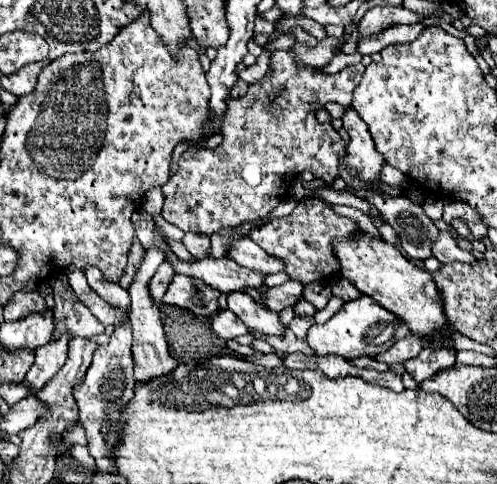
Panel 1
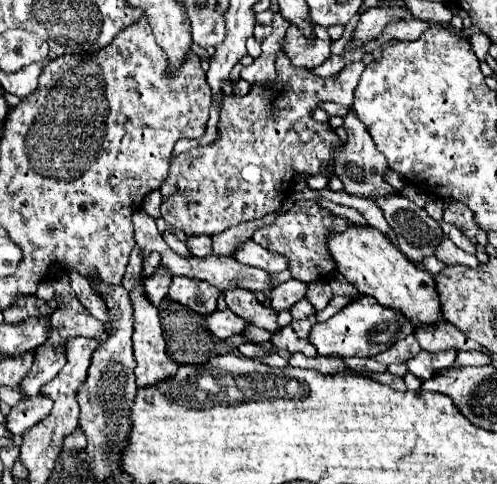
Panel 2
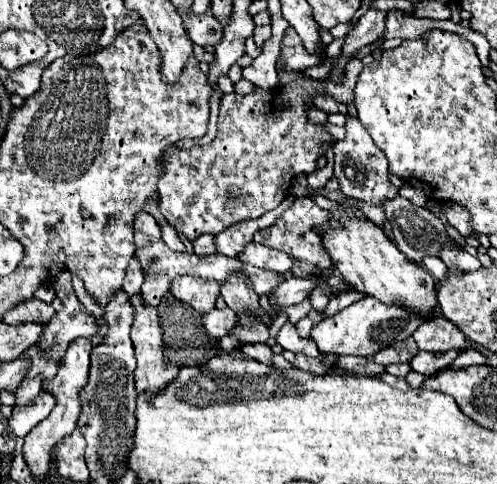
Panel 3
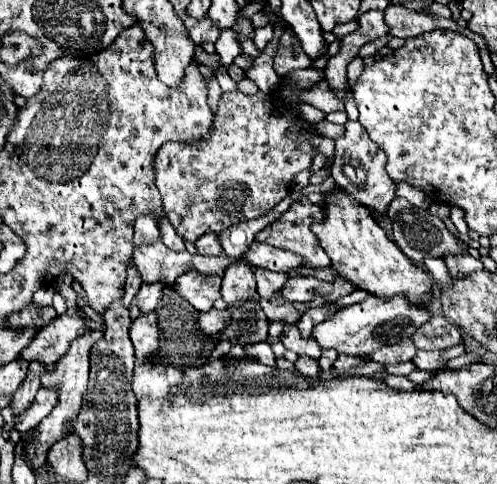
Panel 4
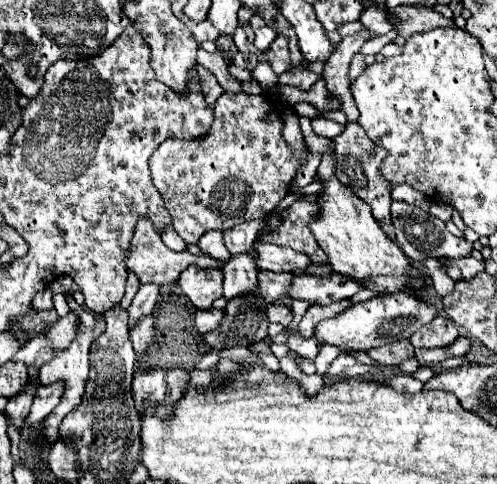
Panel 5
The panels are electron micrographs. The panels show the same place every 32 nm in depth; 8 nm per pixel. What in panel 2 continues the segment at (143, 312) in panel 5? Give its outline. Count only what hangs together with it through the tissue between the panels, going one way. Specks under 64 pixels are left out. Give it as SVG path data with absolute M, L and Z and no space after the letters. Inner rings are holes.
M160 270L156 276L150 276L150 278L144 282L144 292L146 292L150 304L158 306L158 304L162 302L162 298L168 294L170 280L172 280L172 276L170 276L166 270Z

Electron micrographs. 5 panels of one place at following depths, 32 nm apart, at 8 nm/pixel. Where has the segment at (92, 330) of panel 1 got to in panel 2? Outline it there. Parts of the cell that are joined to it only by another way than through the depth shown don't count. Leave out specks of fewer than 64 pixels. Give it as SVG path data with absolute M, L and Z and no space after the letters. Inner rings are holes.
M62 272L54 280L54 298L58 300L58 308L50 316L50 328L48 328L48 340L52 346L60 342L68 342L76 336L96 338L102 334L104 324L96 320L76 298L68 272Z

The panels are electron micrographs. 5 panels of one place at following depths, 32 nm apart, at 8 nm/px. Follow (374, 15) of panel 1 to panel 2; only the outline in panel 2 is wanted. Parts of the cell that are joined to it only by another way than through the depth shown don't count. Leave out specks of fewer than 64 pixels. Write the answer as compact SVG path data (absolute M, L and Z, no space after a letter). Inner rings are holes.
M368 8L352 32L352 50L378 38L392 18L412 18L412 14L402 8Z

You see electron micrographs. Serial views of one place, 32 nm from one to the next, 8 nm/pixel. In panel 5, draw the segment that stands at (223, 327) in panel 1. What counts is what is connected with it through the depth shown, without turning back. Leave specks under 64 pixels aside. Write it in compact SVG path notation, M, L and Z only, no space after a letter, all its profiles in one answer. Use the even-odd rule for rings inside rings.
M208 308L208 310L196 310L194 312L194 326L200 334L210 332L214 328L218 328L218 322L222 320L222 310L216 308Z

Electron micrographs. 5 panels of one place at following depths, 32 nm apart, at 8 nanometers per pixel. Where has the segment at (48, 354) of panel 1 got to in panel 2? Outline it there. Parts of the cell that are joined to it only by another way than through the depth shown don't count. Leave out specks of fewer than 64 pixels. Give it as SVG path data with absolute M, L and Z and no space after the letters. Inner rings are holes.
M64 344L36 348L34 364L32 364L30 372L26 374L26 378L22 380L22 384L20 384L22 398L38 396L40 388L48 380L52 380L52 376L56 376L62 366L64 366Z

